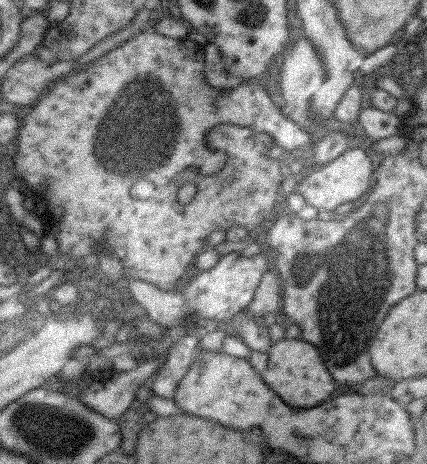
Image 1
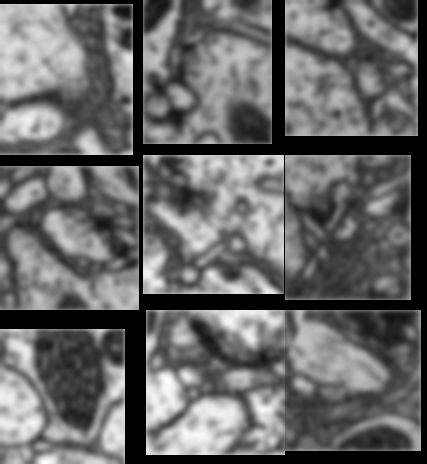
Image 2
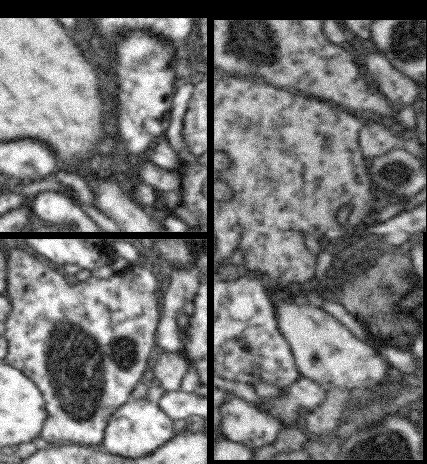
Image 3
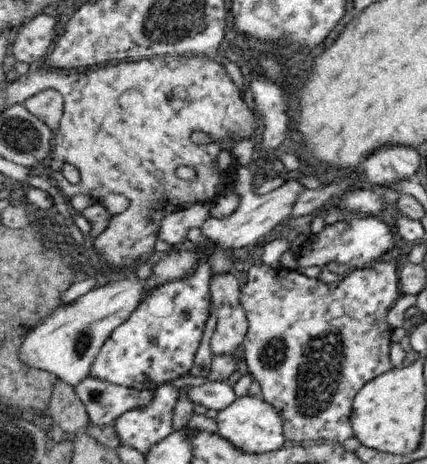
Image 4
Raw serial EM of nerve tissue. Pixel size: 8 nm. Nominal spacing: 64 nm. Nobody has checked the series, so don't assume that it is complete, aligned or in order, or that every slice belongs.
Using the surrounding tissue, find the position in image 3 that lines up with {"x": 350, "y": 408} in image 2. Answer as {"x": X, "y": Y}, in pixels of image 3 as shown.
{"x": 357, "y": 405}

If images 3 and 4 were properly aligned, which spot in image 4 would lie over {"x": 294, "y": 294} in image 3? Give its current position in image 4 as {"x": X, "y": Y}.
{"x": 110, "y": 285}

